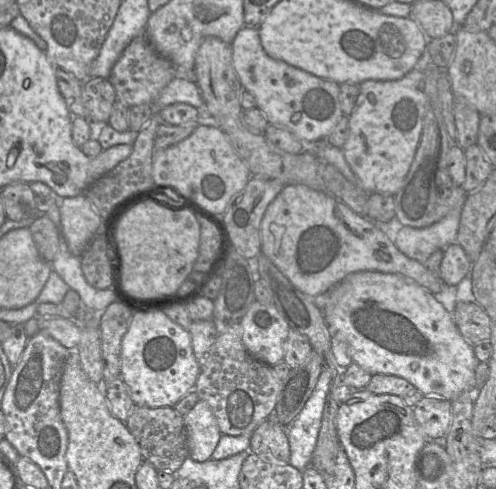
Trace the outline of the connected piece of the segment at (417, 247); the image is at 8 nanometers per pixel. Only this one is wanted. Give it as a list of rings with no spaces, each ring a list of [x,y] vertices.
[[[458,206],[443,219],[425,228],[399,226],[394,231],[394,243],[405,256],[424,264],[435,251],[444,250],[448,245],[456,242],[461,211],[462,206]]]

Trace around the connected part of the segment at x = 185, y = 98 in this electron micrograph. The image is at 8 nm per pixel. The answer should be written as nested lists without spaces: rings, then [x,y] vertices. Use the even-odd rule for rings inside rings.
[[[174,78],[159,94],[156,100],[149,105],[154,105],[156,110],[173,103],[183,102],[205,112],[205,103],[197,83],[182,78]]]

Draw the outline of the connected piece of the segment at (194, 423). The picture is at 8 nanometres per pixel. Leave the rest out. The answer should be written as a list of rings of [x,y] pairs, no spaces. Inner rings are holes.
[[[200,399],[184,416],[189,457],[197,462],[211,460],[222,433],[206,401]]]

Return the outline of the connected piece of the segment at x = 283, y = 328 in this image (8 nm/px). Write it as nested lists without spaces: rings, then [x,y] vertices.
[[[255,300],[241,318],[240,323],[242,343],[252,357],[270,366],[283,361],[290,327],[273,303],[266,305]]]

